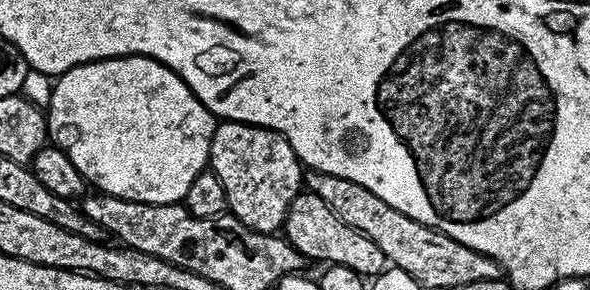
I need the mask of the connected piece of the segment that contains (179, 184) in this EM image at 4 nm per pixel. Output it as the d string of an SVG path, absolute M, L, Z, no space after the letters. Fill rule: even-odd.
M137 55L132 57L106 57L102 61L89 61L83 65L72 67L67 73L61 74L53 82L51 99L46 113L46 128L49 140L66 152L68 159L72 159L74 166L82 172L82 176L95 190L108 193L112 197L123 197L129 201L143 201L149 205L172 205L185 198L192 179L196 179L196 175L207 168L215 124L214 114L204 107L204 103L200 103L200 99L183 83L180 75L176 75L169 67L161 65L151 57Z

